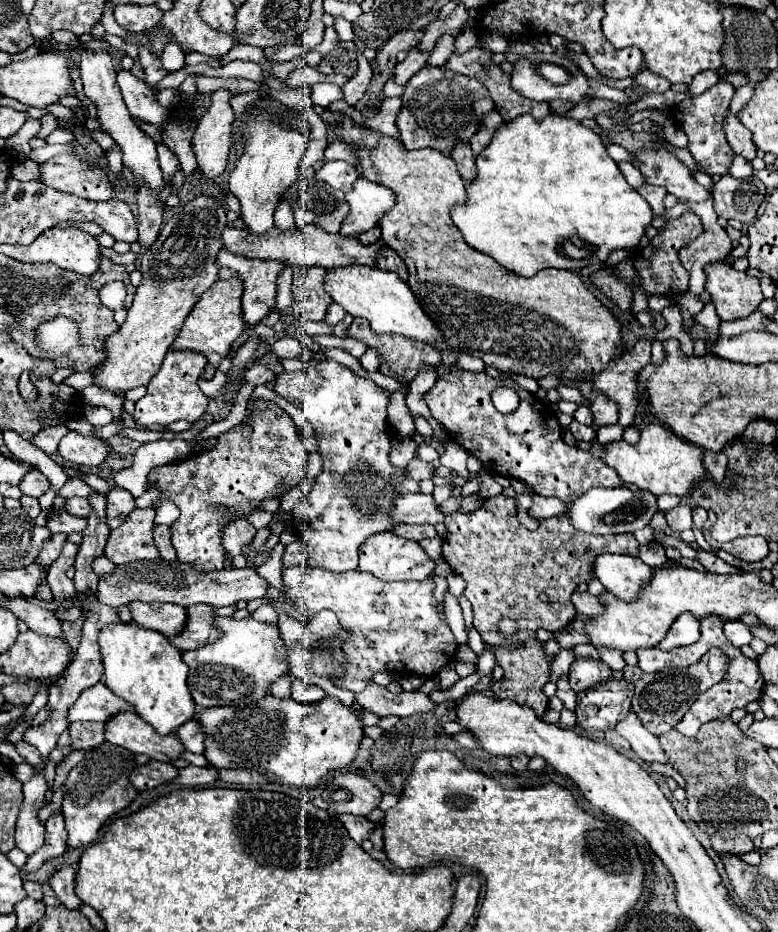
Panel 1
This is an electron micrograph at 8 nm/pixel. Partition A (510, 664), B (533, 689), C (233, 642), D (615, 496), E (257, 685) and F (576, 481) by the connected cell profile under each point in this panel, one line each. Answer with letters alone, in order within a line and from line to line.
A B
C E
D
F

